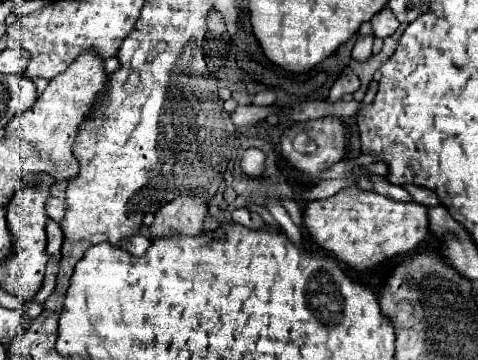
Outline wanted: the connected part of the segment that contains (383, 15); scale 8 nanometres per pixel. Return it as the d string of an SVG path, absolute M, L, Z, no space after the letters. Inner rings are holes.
M384 7L384 9L380 9L380 11L372 17L370 25L372 25L372 29L374 29L374 35L380 37L380 39L384 39L384 37L392 35L392 33L398 29L400 23L398 23L396 17L392 15L392 11L390 11L388 7Z

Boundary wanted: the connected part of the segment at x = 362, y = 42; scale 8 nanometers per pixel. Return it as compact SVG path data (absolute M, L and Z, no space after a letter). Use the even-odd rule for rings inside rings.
M358 35L358 39L354 44L354 49L352 49L352 57L354 59L368 59L372 55L372 43L374 43L374 35Z

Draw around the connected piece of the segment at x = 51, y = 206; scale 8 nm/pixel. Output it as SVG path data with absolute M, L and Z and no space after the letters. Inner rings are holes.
M50 197L48 205L46 205L46 213L48 213L48 217L52 217L56 221L62 221L64 213L66 213L66 201L58 199L58 197Z

